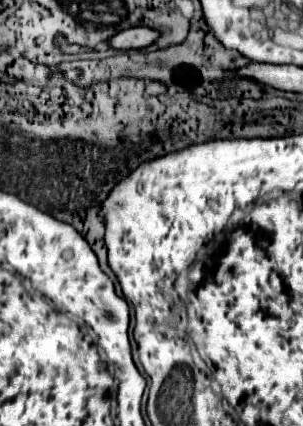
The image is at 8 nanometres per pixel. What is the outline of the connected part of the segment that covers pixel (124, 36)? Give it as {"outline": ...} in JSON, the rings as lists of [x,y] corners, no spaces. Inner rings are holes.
{"outline":[[[137,26],[137,28],[121,30],[113,38],[109,38],[107,46],[115,48],[115,50],[137,50],[137,48],[145,48],[145,46],[153,44],[155,38],[157,38],[155,30],[151,30],[147,26]]]}

